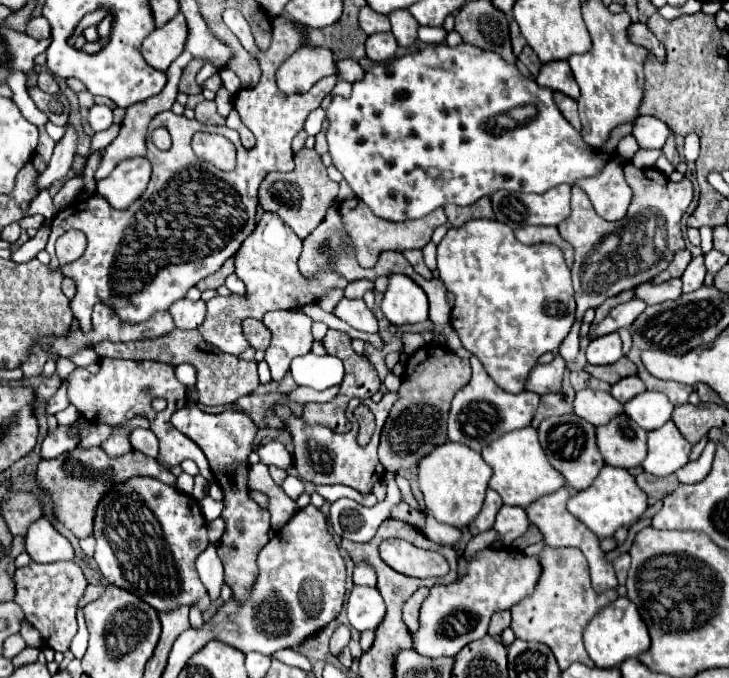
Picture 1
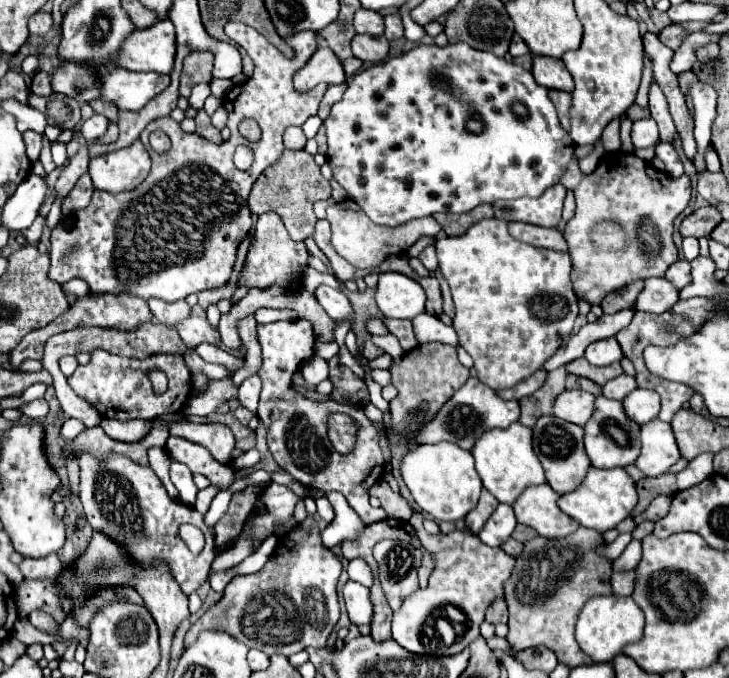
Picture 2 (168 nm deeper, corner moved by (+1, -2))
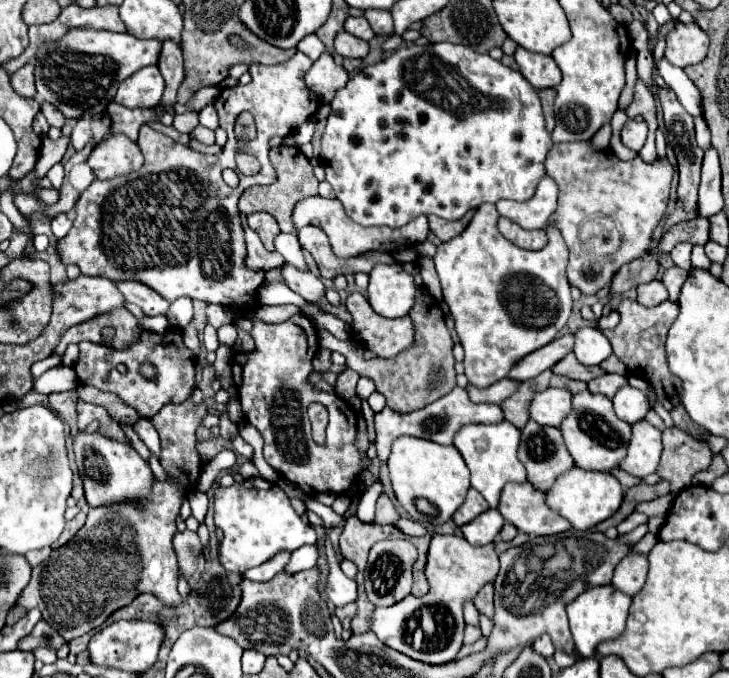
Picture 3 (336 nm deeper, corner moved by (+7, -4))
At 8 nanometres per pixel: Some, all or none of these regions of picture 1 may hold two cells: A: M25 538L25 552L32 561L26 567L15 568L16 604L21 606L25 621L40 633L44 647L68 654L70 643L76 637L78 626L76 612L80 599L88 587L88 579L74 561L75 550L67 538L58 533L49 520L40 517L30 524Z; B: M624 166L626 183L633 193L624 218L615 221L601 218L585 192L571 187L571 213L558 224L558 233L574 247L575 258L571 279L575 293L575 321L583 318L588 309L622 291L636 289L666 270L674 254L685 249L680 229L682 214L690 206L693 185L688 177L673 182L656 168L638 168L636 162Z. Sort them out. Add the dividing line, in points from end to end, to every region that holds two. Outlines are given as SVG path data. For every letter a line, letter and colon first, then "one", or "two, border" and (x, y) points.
A: two, border (72, 561), (52, 561), (33, 562)
B: one

